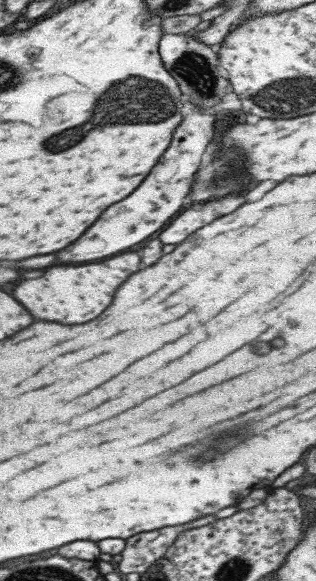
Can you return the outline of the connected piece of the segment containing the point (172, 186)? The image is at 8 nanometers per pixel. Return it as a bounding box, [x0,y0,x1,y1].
[57,106,215,262]

